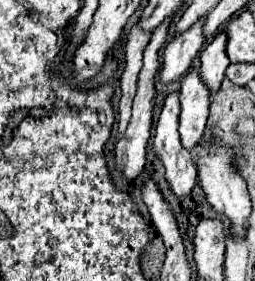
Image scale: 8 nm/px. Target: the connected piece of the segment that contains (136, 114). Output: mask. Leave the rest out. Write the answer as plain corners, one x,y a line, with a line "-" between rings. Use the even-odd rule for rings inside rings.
169,16
167,20
163,20
163,22
153,30
153,38
151,38
149,46
145,48
145,54
143,54
143,68
141,68
139,84
137,84
137,96
135,96
135,100
133,100
133,116
131,116
131,122
129,122
129,126
127,126
125,136
117,142
117,148
115,148
117,168
119,168
129,180
135,180
137,176
141,176
141,172
143,172
143,168
145,168
147,142
149,142
149,138
151,138
153,108
155,108
155,98
157,98
155,80
157,80
157,74
159,74
159,66
161,66
161,64
159,64
159,50
163,48
165,40
167,40
167,32
169,32
171,20
173,20
173,16

